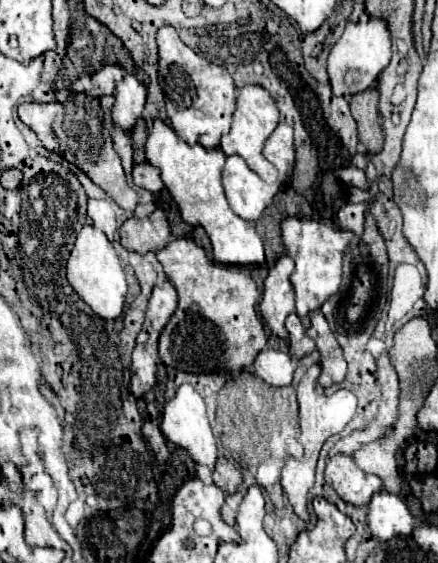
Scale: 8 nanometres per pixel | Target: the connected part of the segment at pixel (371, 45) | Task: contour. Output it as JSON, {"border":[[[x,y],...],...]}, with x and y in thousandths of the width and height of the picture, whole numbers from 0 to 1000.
{"border":[[[845,30],[836,37],[795,41],[776,73],[758,83],[749,101],[749,137],[753,137],[758,165],[767,172],[776,169],[799,172],[849,155],[858,137],[890,112],[890,98],[895,98],[890,80],[895,76],[890,76],[890,55],[881,48],[881,37]]]}

